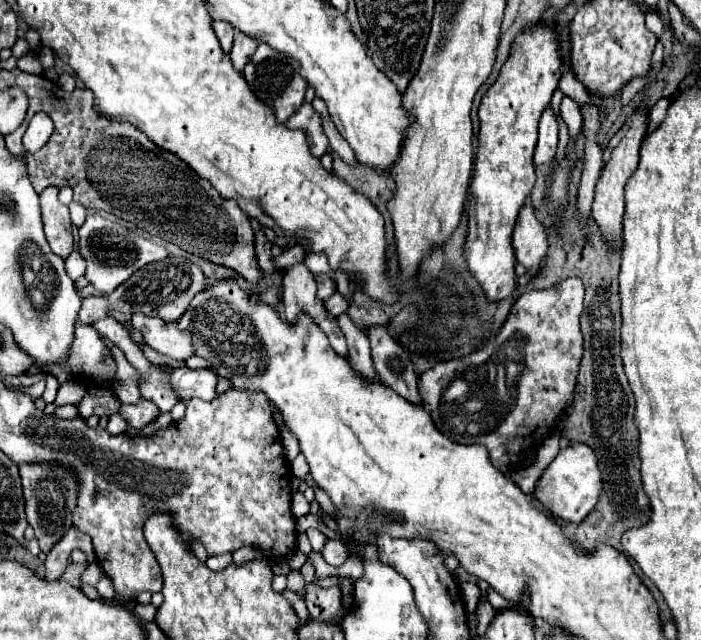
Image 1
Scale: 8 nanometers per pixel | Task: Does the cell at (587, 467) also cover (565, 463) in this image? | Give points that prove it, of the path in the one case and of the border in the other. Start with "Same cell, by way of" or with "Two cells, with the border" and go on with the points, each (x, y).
Same cell, by way of (576, 465)

